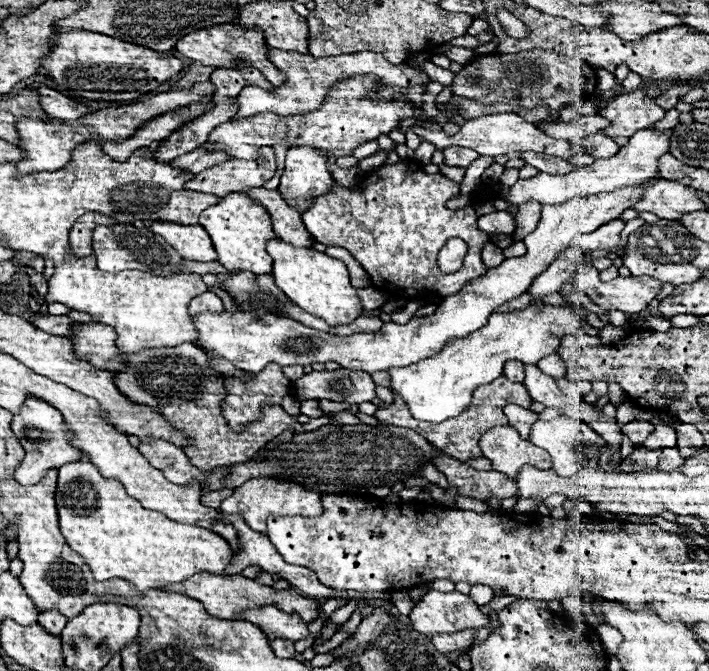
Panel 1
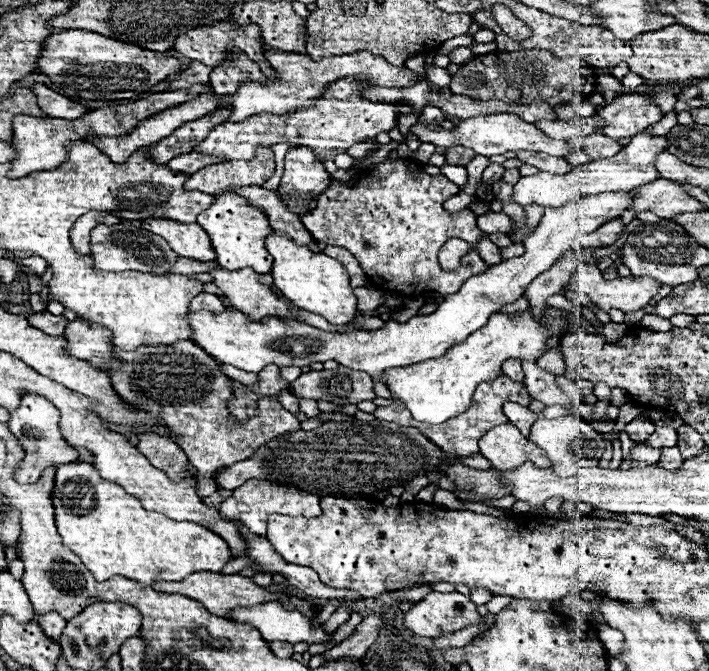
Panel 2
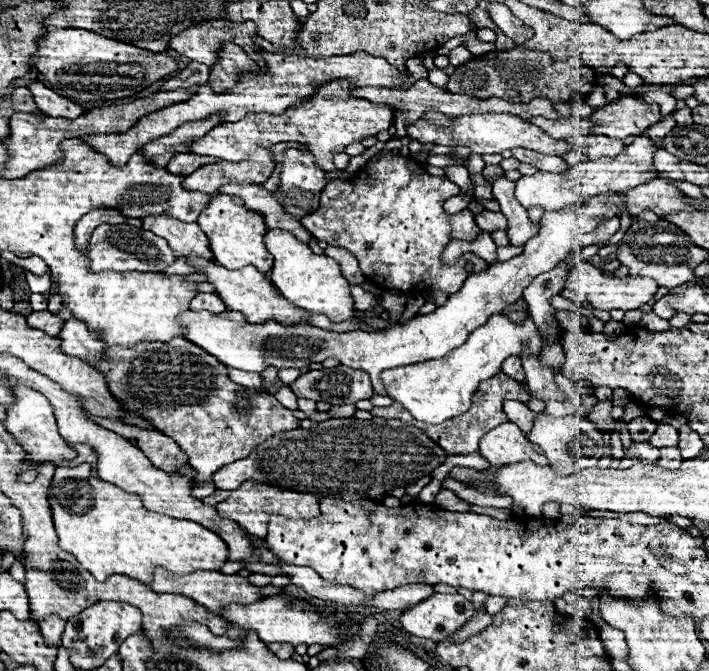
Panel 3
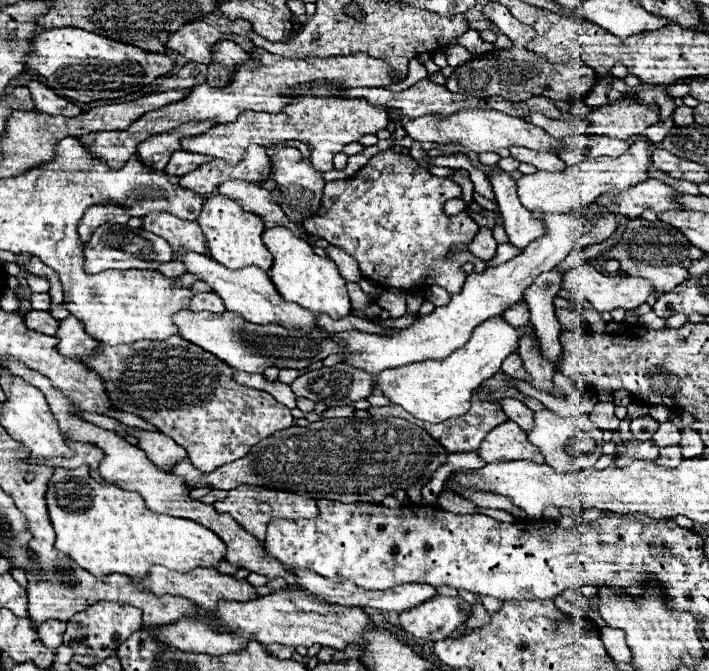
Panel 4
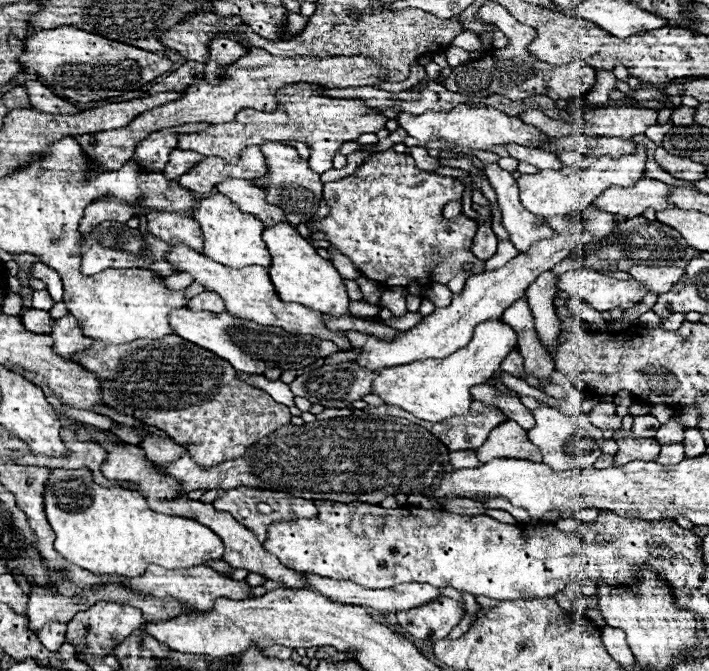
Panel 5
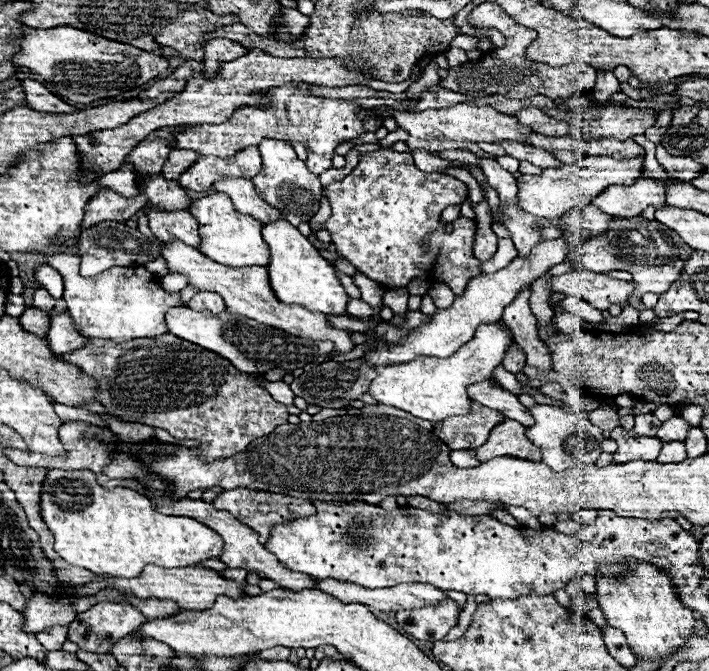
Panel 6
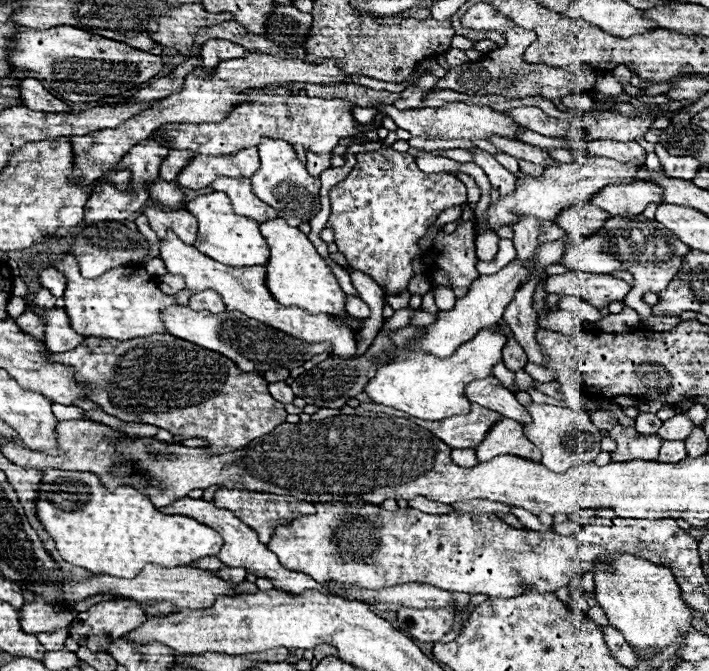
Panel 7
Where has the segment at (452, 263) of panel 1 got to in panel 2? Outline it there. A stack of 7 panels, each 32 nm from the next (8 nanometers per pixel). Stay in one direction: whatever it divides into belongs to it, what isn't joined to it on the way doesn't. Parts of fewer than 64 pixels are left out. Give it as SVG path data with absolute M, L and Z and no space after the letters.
M451 238L439 252L439 262L444 270L452 270L460 265L461 258L472 250L472 245L459 238Z

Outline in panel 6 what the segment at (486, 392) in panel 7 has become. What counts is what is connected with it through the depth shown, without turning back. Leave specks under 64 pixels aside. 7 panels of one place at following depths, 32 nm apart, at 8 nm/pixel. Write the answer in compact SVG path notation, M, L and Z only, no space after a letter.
M488 378L488 380L482 380L482 382L470 384L468 398L472 402L480 402L486 408L492 408L492 410L502 412L506 418L516 420L522 426L530 426L532 424L532 416L530 416L528 408L518 402L516 394L500 388L494 378Z

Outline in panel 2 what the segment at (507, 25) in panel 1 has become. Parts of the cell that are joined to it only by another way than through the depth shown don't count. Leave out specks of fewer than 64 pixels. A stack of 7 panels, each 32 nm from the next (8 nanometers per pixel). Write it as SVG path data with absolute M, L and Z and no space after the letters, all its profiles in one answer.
M492 6L492 16L494 16L494 20L498 22L498 26L500 26L508 36L512 36L514 40L530 38L530 36L532 36L532 30L530 30L528 26L524 26L520 20L516 20L508 8L504 8L504 6Z

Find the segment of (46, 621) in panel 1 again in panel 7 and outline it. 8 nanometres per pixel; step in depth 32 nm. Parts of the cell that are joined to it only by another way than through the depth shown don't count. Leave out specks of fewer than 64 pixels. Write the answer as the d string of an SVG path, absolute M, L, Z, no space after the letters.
M60 628L56 632L44 632L44 636L38 636L38 640L46 650L62 650L66 636L68 636L68 628Z

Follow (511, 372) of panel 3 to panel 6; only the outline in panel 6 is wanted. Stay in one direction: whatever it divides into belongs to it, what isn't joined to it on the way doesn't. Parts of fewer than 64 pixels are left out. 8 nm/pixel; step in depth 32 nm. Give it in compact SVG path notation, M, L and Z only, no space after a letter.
M512 344L512 346L506 350L506 354L504 354L502 366L504 366L508 372L518 374L518 372L522 372L524 364L526 364L526 356L524 356L522 348L520 348L518 344Z

